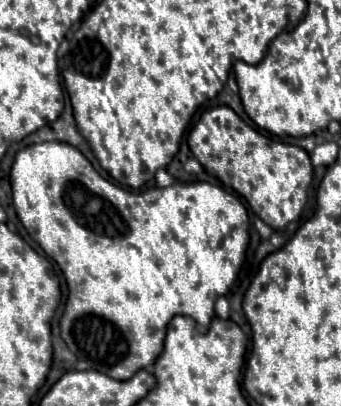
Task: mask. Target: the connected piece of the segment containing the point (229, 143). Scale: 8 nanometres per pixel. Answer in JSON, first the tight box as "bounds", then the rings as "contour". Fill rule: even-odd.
{"bounds":[188,106,312,230],"contour":[[[228,106],[206,108],[188,132],[188,146],[208,174],[244,196],[254,214],[274,230],[300,218],[312,182],[312,164],[304,148],[272,140],[248,126]]]}

